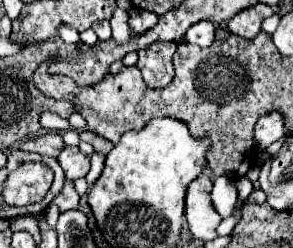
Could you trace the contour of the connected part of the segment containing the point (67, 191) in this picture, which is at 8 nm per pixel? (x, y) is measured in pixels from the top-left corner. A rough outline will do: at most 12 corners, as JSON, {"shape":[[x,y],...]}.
{"shape":[[68,179],[54,197],[60,211],[76,209],[80,195]]}

